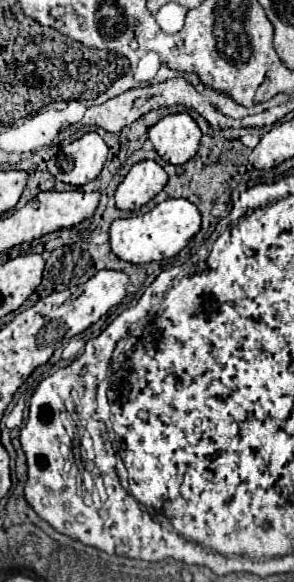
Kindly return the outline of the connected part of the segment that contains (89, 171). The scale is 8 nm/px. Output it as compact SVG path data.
M89 132L79 140L61 148L49 162L47 170L61 182L83 186L95 180L107 160L107 144L97 132Z

